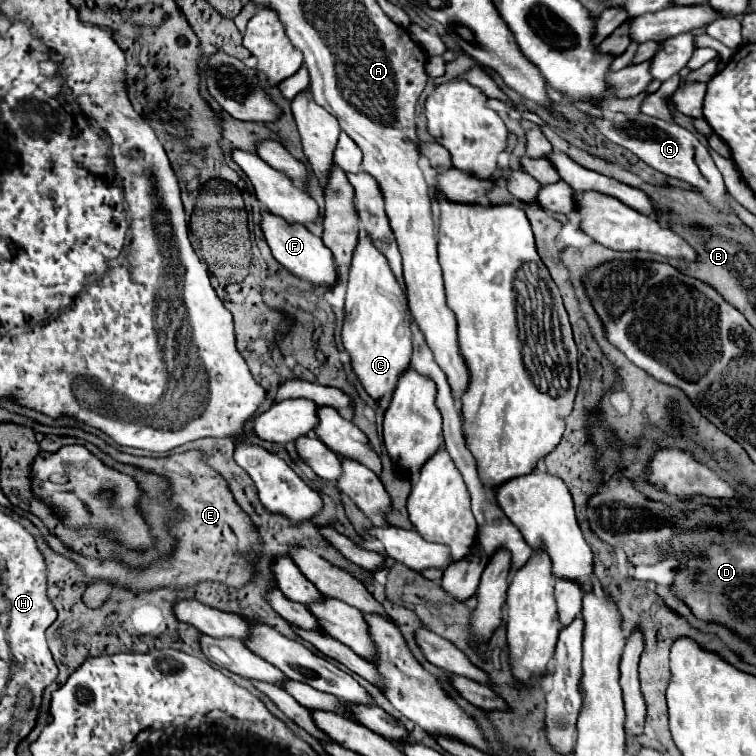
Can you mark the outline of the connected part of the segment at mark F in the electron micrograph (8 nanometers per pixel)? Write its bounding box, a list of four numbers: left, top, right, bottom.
[260,212,336,288]

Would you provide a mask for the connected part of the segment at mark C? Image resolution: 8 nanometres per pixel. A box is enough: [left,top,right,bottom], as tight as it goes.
[342,236,412,404]

